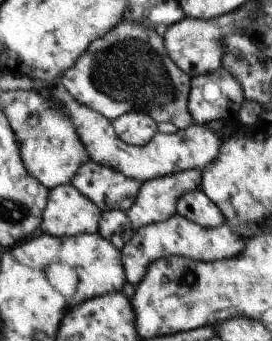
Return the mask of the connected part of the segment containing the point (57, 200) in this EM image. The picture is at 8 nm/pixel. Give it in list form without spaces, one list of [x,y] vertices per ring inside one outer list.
[[[71,183],[50,189],[43,210],[42,234],[68,237],[97,232],[101,211]]]

